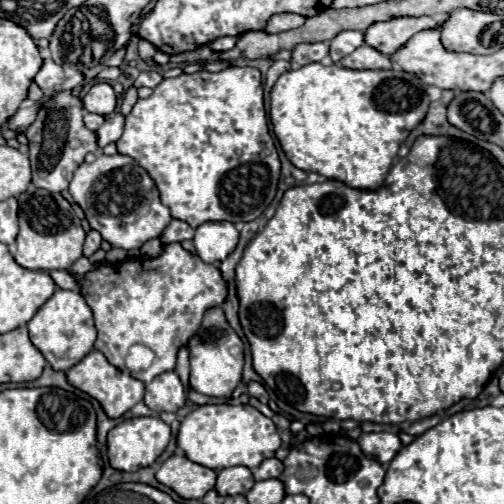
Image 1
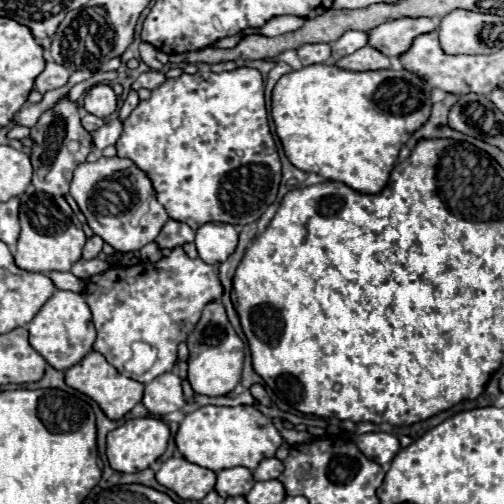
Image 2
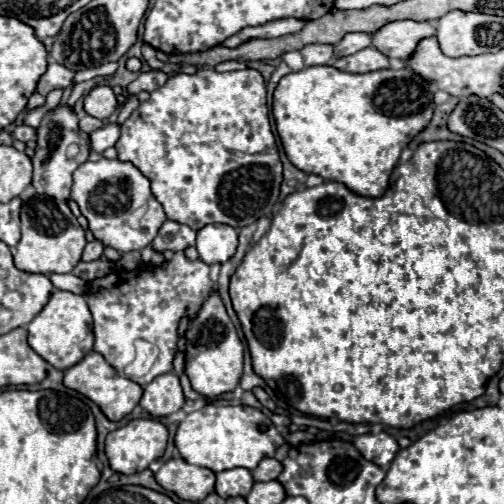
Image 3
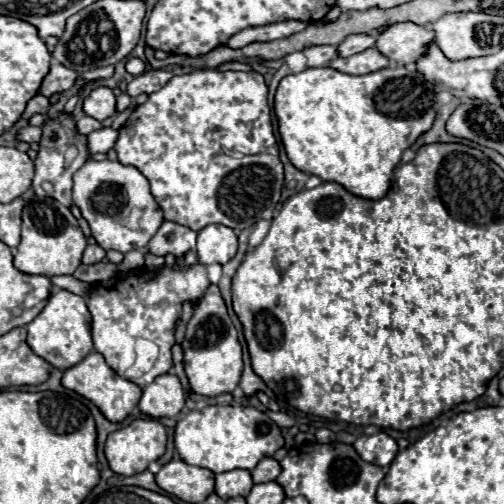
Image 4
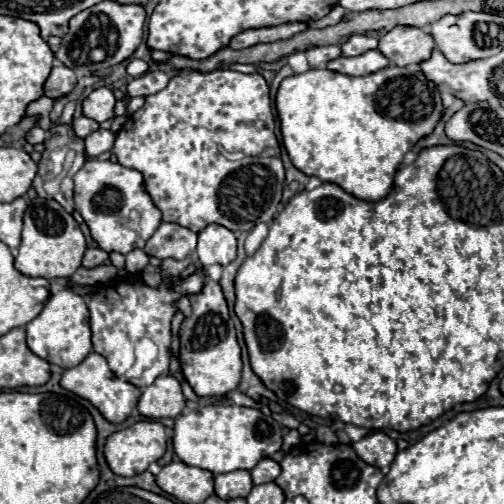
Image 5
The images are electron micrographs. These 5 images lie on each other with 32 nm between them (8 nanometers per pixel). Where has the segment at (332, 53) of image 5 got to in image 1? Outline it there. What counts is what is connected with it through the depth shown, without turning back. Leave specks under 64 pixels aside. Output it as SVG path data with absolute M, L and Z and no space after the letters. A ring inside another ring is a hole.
M302 42L292 48L292 64L310 64L310 62L322 62L328 56L328 44L326 42Z

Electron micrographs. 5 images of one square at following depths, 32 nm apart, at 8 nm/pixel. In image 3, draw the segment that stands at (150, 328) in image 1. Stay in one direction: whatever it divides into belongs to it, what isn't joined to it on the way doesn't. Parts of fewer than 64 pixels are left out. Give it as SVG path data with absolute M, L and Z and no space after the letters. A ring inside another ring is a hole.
M174 252L170 260L164 260L158 266L148 266L148 264L140 264L134 270L112 270L110 274L96 278L88 284L88 294L86 294L86 302L88 308L92 312L94 318L94 334L96 334L96 342L94 342L94 350L100 352L106 362L110 366L114 366L118 372L124 372L124 368L132 362L132 346L134 340L148 340L152 344L158 346L160 354L156 364L152 366L152 370L142 376L142 378L134 378L138 384L146 386L148 382L152 382L156 376L166 374L172 370L172 360L176 354L176 344L178 344L178 324L184 318L184 314L194 320L204 304L204 300L208 300L208 296L218 290L216 282L212 282L210 278L210 266L204 264L202 260L188 260L184 256L184 252Z

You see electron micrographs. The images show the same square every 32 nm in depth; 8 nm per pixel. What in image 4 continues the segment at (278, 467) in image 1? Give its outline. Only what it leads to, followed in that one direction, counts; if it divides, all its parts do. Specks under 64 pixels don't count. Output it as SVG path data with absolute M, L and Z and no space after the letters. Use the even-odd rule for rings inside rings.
M264 458L260 460L260 464L252 470L252 478L256 484L260 482L270 482L270 480L276 480L278 474L282 472L280 464L274 460L274 458Z

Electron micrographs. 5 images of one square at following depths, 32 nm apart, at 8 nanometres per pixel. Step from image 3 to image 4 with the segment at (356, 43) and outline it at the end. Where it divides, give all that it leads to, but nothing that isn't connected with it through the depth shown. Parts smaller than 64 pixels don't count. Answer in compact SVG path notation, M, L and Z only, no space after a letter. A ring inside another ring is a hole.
M352 34L338 44L338 56L352 56L370 46L374 46L374 38L370 34Z

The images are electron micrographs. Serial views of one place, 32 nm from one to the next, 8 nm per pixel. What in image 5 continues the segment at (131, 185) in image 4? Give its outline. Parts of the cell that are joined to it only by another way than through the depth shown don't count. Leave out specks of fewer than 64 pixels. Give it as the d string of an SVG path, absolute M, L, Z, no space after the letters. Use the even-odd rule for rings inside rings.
M86 160L74 176L74 204L90 226L96 244L106 252L128 254L134 248L144 248L148 238L162 222L162 212L156 208L144 188L144 176L132 168L124 168L110 160Z

